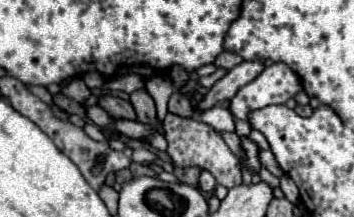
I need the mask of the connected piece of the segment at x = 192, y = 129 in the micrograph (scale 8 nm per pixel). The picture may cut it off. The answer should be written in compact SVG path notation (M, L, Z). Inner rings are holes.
M168 114L164 118L164 132L168 140L168 156L176 166L198 166L214 174L217 184L234 188L242 184L242 164L240 160L230 152L226 142L222 140L220 132L216 132L212 126L204 124L196 118L182 118L176 114Z

